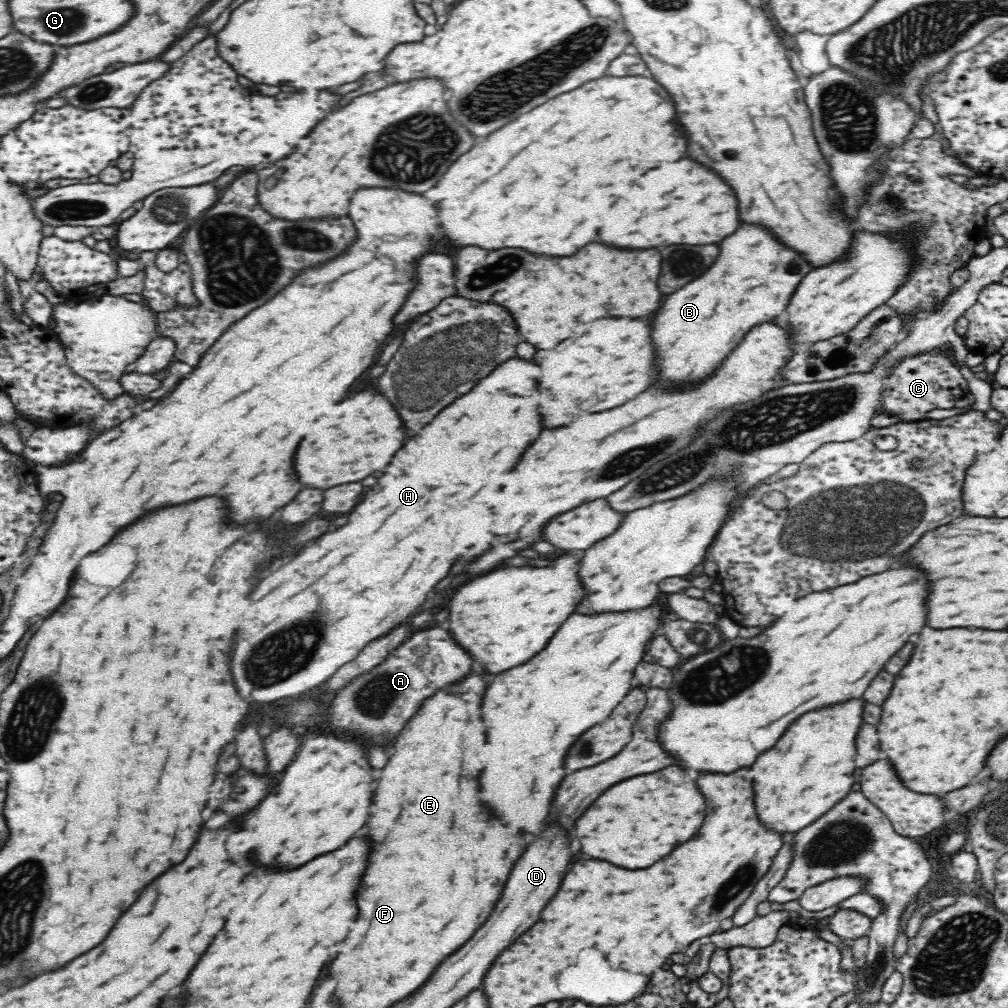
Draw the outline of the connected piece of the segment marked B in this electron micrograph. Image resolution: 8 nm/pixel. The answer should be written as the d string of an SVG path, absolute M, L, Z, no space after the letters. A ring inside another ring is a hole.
M744 222L734 234L720 242L720 256L710 266L710 270L670 294L656 316L654 340L658 346L658 362L662 364L662 380L700 380L712 374L720 360L736 346L736 342L750 330L751 326L774 320L786 310L792 294L812 270L812 264L794 248L782 244L782 240L772 232L772 228L762 224Z

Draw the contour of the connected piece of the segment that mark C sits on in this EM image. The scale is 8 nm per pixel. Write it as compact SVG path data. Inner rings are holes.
M937 349L932 353L921 354L921 356L918 357L905 359L894 369L892 376L890 376L888 380L884 380L882 412L891 413L897 416L900 421L917 421L918 419L924 419L924 414L930 412L930 410L936 410L936 408L950 410L950 408L954 408L960 398L967 393L969 393L968 385L964 376L960 373L958 366L953 365L952 362L940 352L940 349Z

